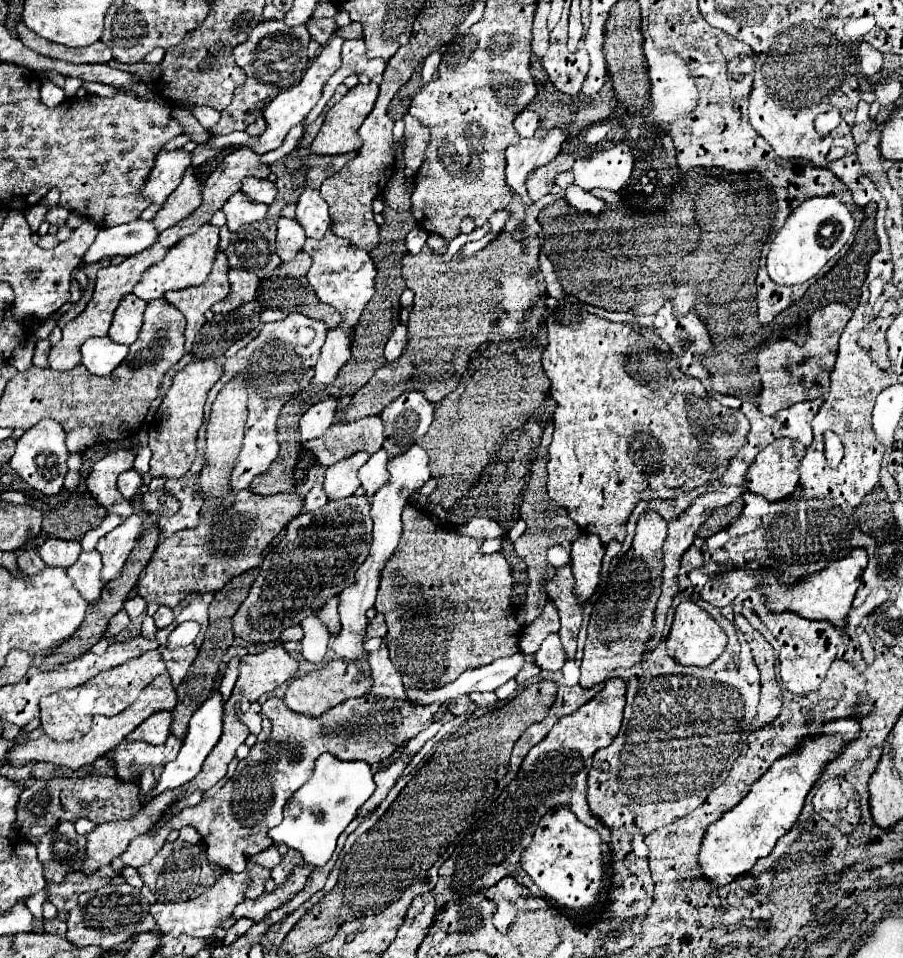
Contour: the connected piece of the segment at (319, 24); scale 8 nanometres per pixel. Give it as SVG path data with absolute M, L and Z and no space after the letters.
M312 17L312 21L308 21L306 27L308 27L310 37L312 37L314 41L318 41L320 45L328 43L330 37L332 37L332 33L336 31L334 19L314 19L314 17Z

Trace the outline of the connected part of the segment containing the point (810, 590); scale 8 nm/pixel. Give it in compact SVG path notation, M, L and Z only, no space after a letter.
M858 547L848 557L840 559L840 561L832 561L832 565L828 565L828 569L800 579L796 583L796 587L792 587L792 589L780 587L780 583L770 575L762 579L760 587L770 589L764 595L766 595L768 607L772 611L794 611L804 619L820 619L820 621L832 621L832 625L844 625L852 605L848 605L848 609L842 609L842 603L852 603L854 601L854 595L858 591L862 573L866 569L866 563L868 563L868 555L866 555L864 549Z

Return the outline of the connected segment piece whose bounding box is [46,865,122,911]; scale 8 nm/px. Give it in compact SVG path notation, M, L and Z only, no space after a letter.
M110 865L101 867L96 873L86 875L86 873L68 873L60 885L48 885L48 901L58 909L58 911L70 911L76 907L78 897L86 891L98 889L115 876L121 875L121 870L114 870Z

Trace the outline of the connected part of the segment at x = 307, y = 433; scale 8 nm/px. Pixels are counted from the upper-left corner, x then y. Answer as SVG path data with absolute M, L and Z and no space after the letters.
M326 399L312 405L300 419L300 441L320 437L336 421L336 399Z

